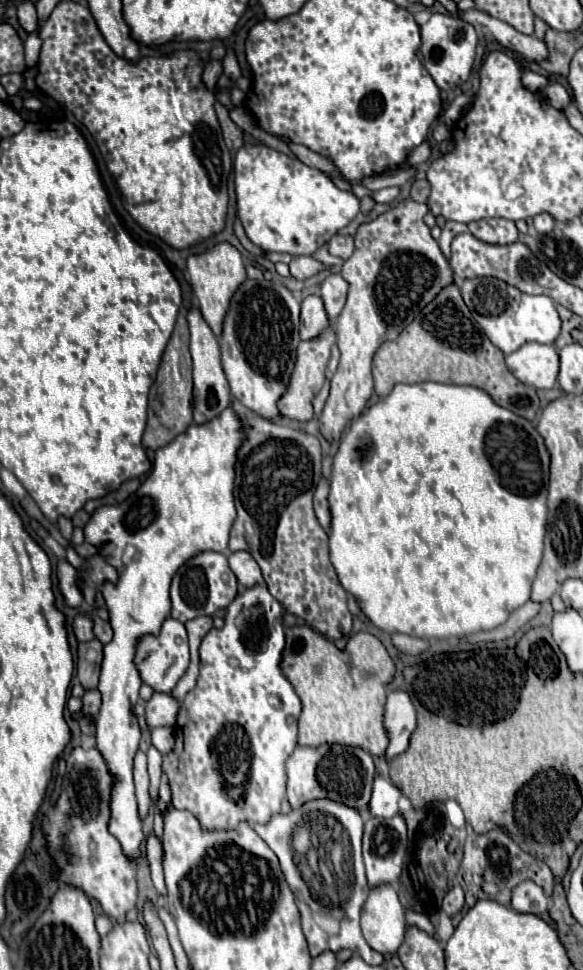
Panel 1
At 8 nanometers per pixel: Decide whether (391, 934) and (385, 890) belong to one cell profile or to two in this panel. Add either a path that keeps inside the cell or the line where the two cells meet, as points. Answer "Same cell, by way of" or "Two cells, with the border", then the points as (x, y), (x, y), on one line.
Same cell, by way of (391, 912)

